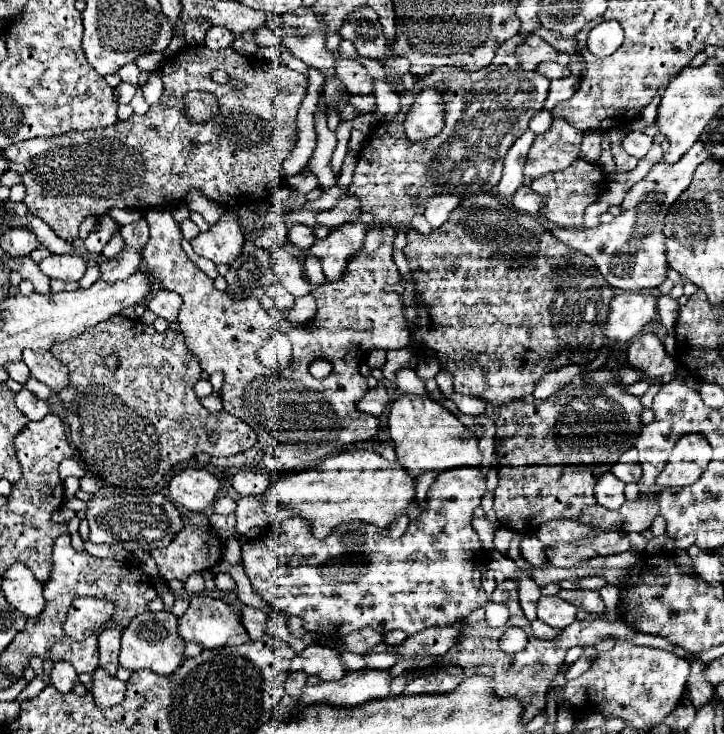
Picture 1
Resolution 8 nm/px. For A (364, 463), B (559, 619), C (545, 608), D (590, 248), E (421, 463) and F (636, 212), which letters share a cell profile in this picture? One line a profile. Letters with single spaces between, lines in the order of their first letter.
A
B C
D F
E

